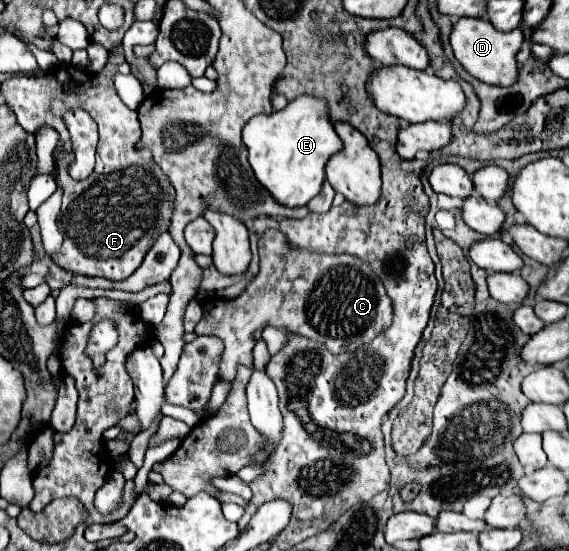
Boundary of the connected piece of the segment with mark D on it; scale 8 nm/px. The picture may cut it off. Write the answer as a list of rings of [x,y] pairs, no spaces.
[[[463,17],[455,23],[453,33],[451,33],[451,47],[457,57],[457,61],[471,73],[475,79],[489,83],[489,85],[499,85],[499,87],[509,87],[517,81],[517,53],[523,45],[521,29],[513,31],[497,31],[487,19],[469,19]]]

